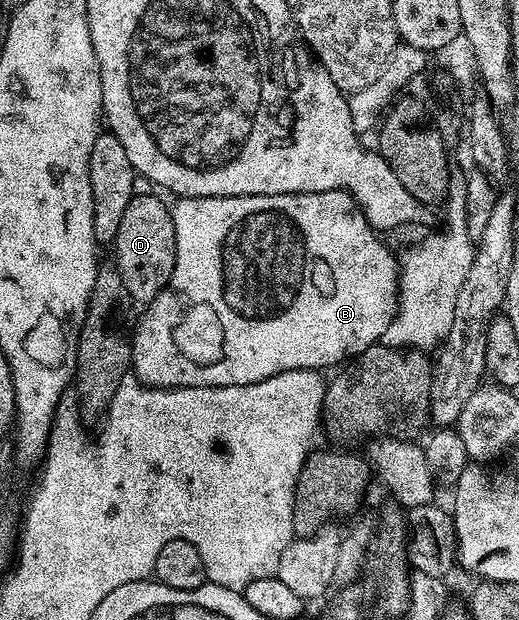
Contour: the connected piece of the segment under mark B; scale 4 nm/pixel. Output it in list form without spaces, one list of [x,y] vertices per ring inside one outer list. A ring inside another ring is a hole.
[[[342,188],[326,190],[325,192],[295,192],[294,194],[274,194],[273,196],[189,196],[183,203],[184,224],[176,230],[176,261],[174,262],[174,274],[170,274],[170,282],[153,300],[139,313],[134,324],[132,333],[132,366],[131,371],[141,384],[150,388],[221,388],[222,386],[246,386],[257,384],[271,376],[277,376],[283,372],[307,372],[309,370],[335,369],[352,359],[353,356],[362,354],[370,346],[381,343],[386,334],[386,326],[396,316],[396,305],[400,290],[400,270],[398,267],[398,256],[395,256],[386,245],[380,241],[381,233],[372,228],[370,222],[364,216],[356,199]]]

